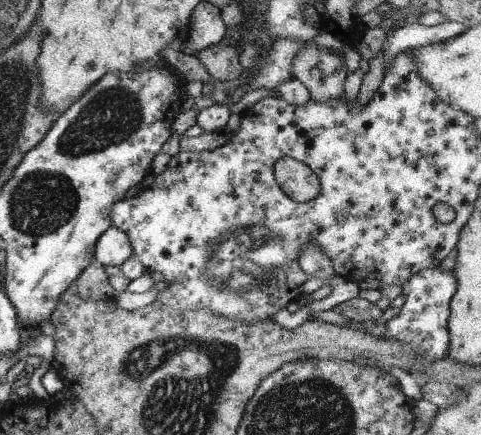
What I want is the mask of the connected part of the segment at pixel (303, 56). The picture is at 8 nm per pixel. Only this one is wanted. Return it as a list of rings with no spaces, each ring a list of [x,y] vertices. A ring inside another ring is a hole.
[[[305,43],[305,46],[291,60],[291,74],[307,88],[310,100],[334,105],[343,97],[343,80],[347,76],[345,59],[341,54],[335,54],[324,47]]]

